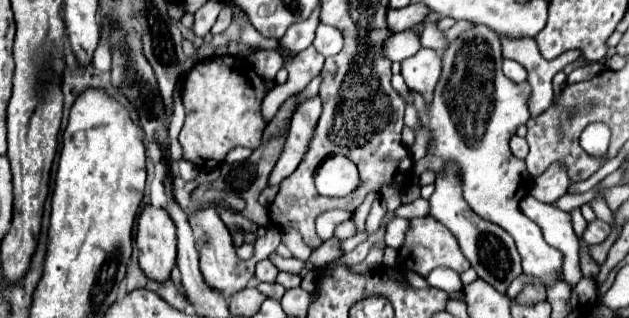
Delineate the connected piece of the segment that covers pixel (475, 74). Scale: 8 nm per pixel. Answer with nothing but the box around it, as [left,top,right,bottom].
[414,24,562,286]

